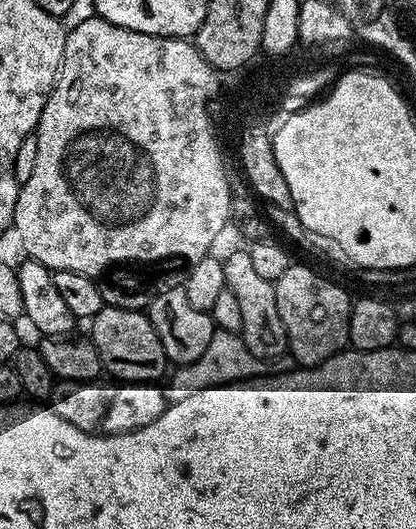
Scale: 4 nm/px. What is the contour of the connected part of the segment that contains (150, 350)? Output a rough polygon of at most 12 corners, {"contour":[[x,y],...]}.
{"contour":[[103,306],[89,339],[103,369],[144,384],[167,375],[145,311]]}

